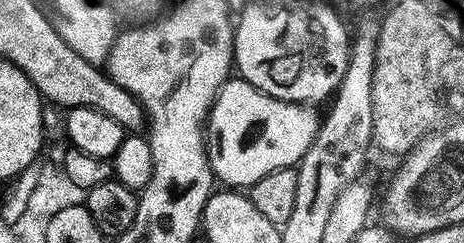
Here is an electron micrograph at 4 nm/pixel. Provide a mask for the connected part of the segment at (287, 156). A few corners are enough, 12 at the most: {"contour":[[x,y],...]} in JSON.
{"contour":[[228,79],[206,123],[212,174],[250,187],[298,166],[320,122]]}

